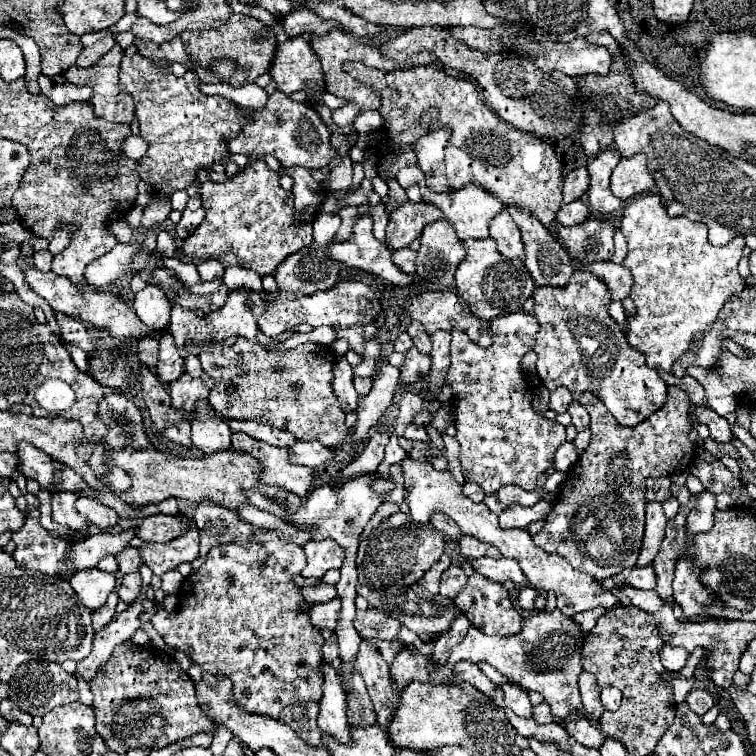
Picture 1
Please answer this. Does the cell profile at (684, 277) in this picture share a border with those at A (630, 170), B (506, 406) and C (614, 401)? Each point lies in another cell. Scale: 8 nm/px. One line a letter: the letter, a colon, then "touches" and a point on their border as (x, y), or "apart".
A: touches (644, 193)
B: apart
C: touches (638, 350)

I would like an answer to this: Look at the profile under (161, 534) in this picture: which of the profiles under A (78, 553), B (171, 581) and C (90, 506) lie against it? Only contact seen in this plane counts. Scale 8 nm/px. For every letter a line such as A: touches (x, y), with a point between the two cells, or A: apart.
A: touches (116, 531)
B: apart
C: touches (108, 527)

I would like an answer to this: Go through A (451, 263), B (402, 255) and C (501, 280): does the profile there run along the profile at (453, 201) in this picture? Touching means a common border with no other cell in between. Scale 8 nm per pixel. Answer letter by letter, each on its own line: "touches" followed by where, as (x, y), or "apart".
A: touches (454, 229)
B: apart
C: touches (475, 238)

